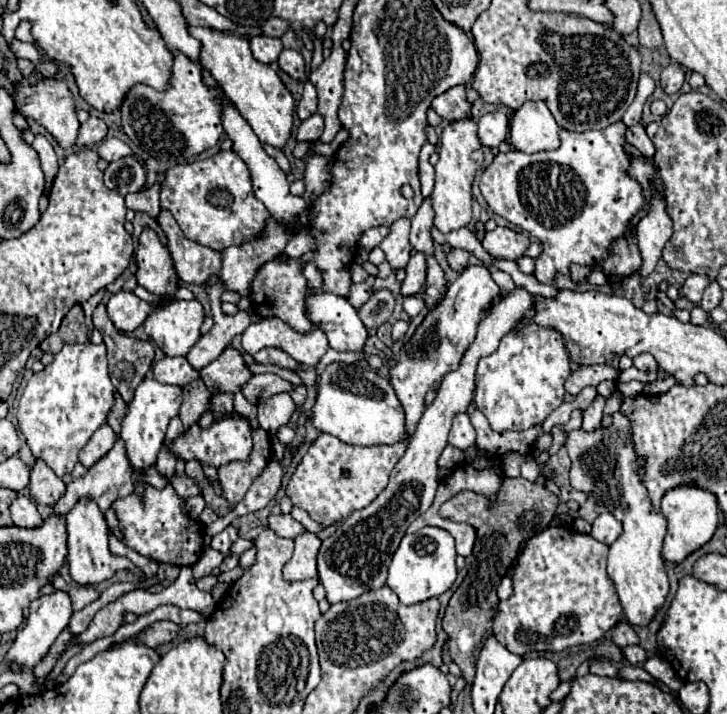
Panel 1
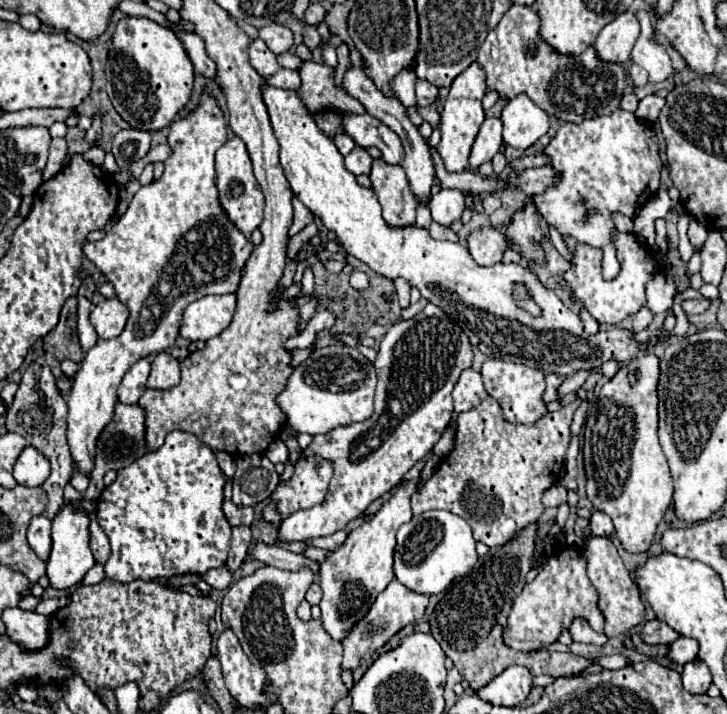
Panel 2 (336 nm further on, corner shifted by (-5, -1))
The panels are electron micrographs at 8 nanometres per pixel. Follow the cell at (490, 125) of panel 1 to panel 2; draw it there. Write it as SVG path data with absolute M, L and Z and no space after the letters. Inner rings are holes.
M495 116L485 118L485 122L481 124L481 130L475 138L471 156L469 156L471 170L475 170L483 162L489 162L501 150L501 144L503 144L501 130L503 130L503 122L499 118L495 118Z

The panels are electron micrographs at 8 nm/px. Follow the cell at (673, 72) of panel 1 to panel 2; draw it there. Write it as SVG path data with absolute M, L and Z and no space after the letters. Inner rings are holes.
M645 96L641 102L639 102L639 108L635 112L635 116L641 120L641 122L655 122L659 118L659 112L661 108L665 106L665 98L661 96Z

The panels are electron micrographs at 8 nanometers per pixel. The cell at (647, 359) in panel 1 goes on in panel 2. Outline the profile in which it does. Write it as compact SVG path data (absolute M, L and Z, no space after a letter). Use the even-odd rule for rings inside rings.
M647 352L637 354L601 388L583 434L587 498L595 510L611 516L623 550L633 554L651 548L657 524L673 496L673 480L657 440L657 382L659 358Z

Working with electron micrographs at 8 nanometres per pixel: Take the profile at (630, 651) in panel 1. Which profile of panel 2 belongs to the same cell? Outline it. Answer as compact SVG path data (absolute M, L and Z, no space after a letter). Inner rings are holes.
M683 636L677 638L673 644L669 644L667 658L673 664L685 666L687 662L691 662L691 660L697 658L697 642L693 638L683 638Z

